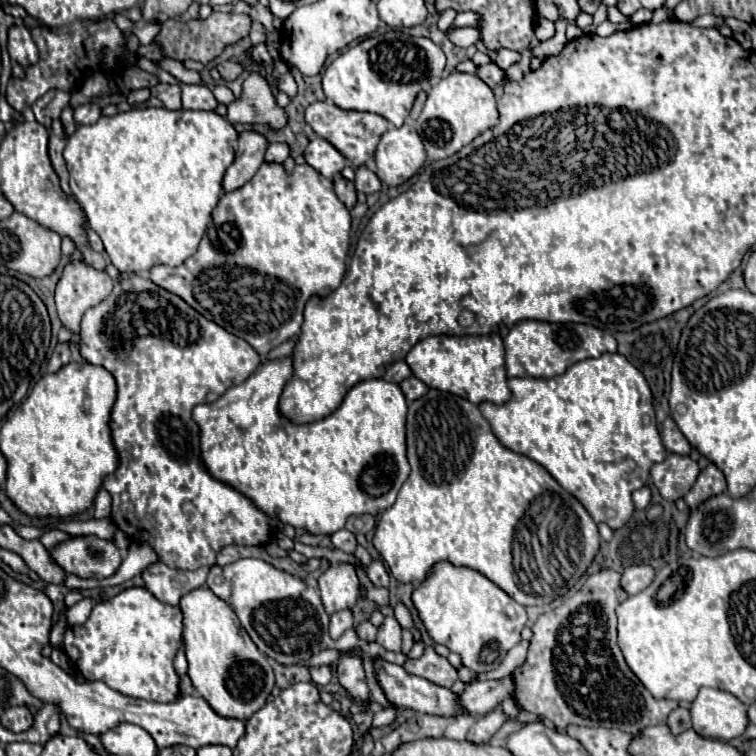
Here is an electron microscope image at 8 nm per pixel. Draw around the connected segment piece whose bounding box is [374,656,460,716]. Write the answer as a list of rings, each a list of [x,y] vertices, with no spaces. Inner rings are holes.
[[[378,656],[374,660],[374,672],[376,672],[378,684],[384,690],[388,702],[394,704],[396,708],[406,706],[406,708],[412,708],[412,710],[422,712],[422,714],[438,714],[438,716],[458,716],[460,714],[458,696],[450,688],[442,688],[442,686],[438,686],[426,678],[414,676],[414,674],[406,672],[402,666],[386,662],[382,656]],[[382,670],[384,670],[384,674],[382,674]]]

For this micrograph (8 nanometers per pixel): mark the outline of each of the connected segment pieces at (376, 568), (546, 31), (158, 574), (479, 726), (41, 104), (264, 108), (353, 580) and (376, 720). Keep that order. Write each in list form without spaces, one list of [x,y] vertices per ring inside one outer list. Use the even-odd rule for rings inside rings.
[[[374,560],[368,566],[368,578],[378,588],[388,588],[390,586],[390,576],[388,576],[388,572],[386,572],[386,568],[384,568],[384,564],[380,560]]]
[[[538,18],[536,20],[536,38],[540,42],[544,42],[544,40],[548,40],[552,36],[554,36],[554,24],[550,20],[546,20],[546,18]]]
[[[154,562],[154,564],[150,564],[148,568],[142,570],[142,578],[146,582],[146,588],[158,600],[176,606],[184,594],[200,588],[206,582],[208,570],[210,570],[208,566],[192,570],[192,572],[170,570],[162,562]]]
[[[494,708],[494,710],[488,712],[486,716],[480,716],[480,718],[474,720],[472,728],[470,728],[468,734],[466,734],[466,740],[476,742],[476,744],[488,742],[488,740],[500,730],[500,726],[502,726],[504,722],[508,722],[506,712],[502,712],[502,708]]]
[[[50,90],[46,92],[42,98],[38,98],[34,104],[32,104],[32,110],[34,110],[34,116],[36,120],[50,130],[52,122],[60,118],[60,112],[68,106],[68,100],[70,100],[70,94],[68,92],[62,92],[62,90]]]
[[[252,70],[242,82],[242,94],[228,104],[228,120],[232,124],[264,124],[282,130],[288,116],[276,102],[272,84],[258,70]]]
[[[332,564],[318,578],[320,596],[328,614],[344,608],[354,608],[358,600],[360,580],[352,564]]]
[[[394,706],[382,708],[382,710],[378,710],[378,712],[374,714],[372,726],[374,726],[374,728],[386,728],[386,726],[392,724],[394,718],[396,718],[396,708]]]

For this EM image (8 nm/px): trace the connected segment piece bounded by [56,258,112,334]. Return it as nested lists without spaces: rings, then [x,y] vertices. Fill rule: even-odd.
[[[82,258],[66,264],[56,284],[56,308],[62,324],[78,334],[84,312],[100,304],[110,294],[110,288],[110,276],[90,268]]]

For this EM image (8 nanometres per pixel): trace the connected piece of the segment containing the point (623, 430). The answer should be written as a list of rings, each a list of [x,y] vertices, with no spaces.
[[[602,354],[600,358],[576,362],[562,376],[510,378],[508,386],[512,390],[510,402],[502,406],[492,402],[480,404],[480,412],[490,422],[492,434],[506,448],[542,464],[588,510],[596,524],[606,522],[612,530],[622,528],[634,514],[632,490],[642,488],[650,478],[652,464],[666,458],[652,406],[652,392],[642,372],[622,354]]]

